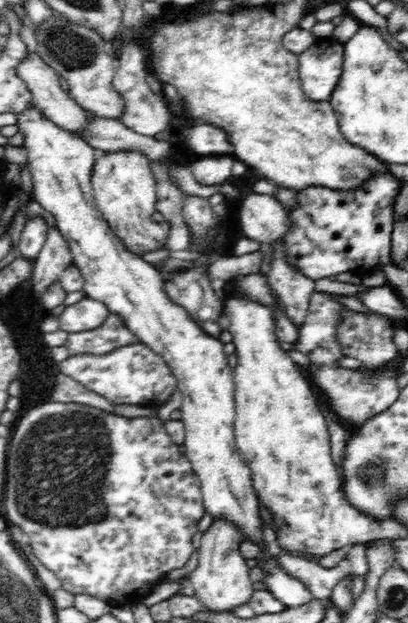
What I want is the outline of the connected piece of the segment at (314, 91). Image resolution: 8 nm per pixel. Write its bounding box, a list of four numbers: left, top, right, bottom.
[298,36,344,101]

